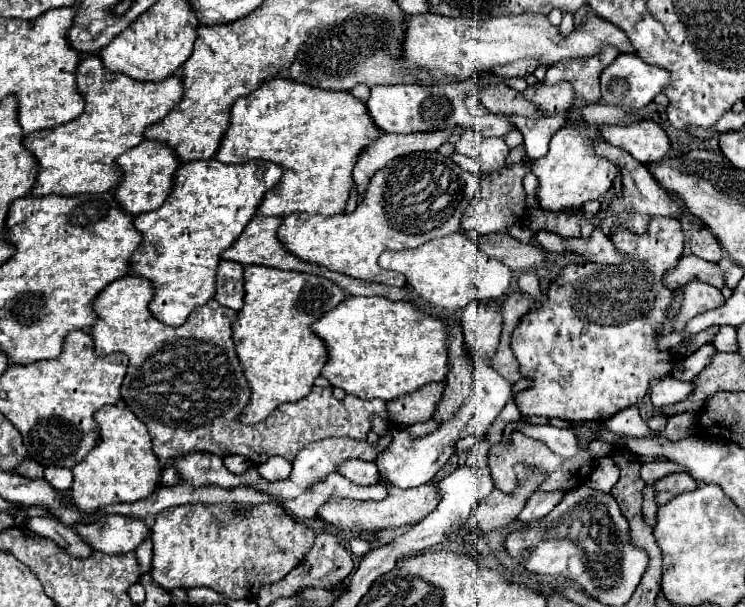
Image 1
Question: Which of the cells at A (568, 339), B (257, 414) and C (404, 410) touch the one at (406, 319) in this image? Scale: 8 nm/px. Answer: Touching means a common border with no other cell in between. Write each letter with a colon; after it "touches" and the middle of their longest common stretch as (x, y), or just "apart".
A: apart
B: touches (321, 337)
C: touches (416, 389)

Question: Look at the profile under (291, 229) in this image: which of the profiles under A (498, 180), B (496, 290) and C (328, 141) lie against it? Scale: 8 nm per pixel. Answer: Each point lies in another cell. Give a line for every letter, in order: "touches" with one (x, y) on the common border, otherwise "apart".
A: touches (471, 200)
B: touches (404, 249)
C: touches (313, 214)

